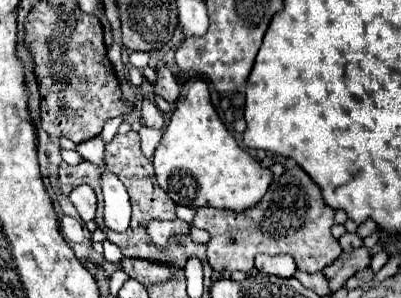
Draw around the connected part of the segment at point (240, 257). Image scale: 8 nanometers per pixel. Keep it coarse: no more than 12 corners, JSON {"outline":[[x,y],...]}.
{"outline":[[293,166],[241,214],[197,208],[217,272],[285,252],[313,274],[343,252],[335,210]]}

